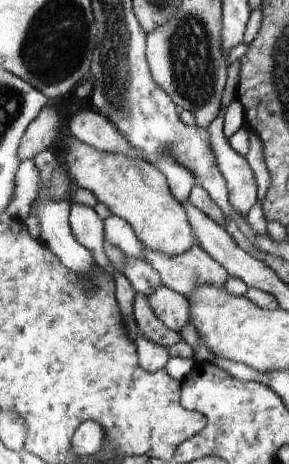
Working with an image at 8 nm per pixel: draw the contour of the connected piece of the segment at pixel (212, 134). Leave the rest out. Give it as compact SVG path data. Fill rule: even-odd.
M218 113L207 126L209 143L217 160L218 170L225 178L230 206L240 217L257 203L257 184L248 161L232 150L223 133L223 114Z

